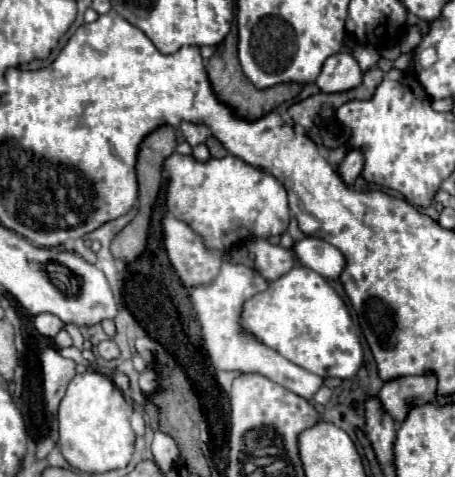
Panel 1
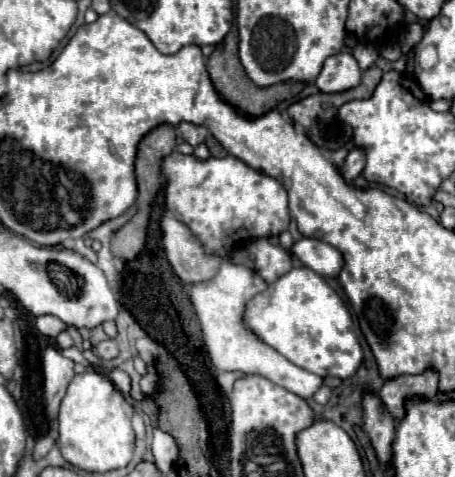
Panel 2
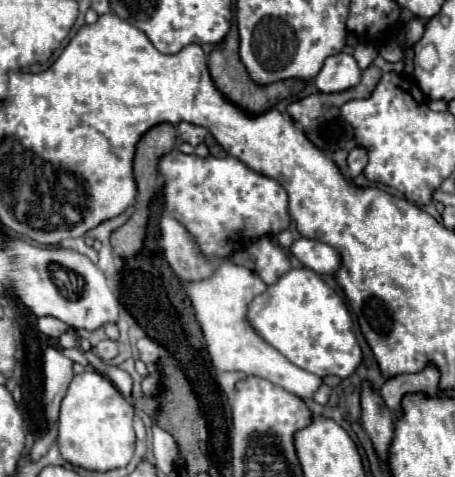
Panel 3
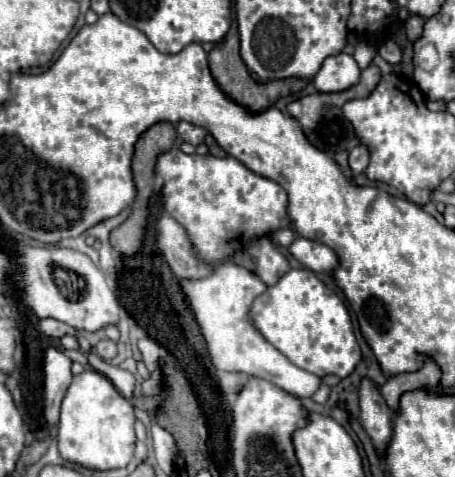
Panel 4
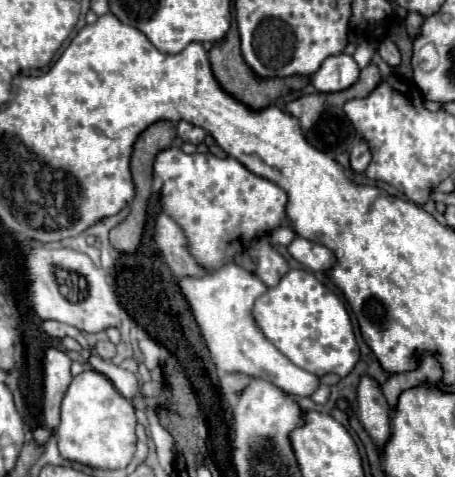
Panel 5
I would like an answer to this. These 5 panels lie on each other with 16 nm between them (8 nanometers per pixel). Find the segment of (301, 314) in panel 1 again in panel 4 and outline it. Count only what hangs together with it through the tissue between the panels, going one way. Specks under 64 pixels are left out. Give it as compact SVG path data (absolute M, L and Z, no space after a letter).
M294 268L274 286L268 286L268 290L252 302L250 320L254 328L288 360L301 368L308 363L319 377L336 374L346 378L362 358L348 308L312 270Z

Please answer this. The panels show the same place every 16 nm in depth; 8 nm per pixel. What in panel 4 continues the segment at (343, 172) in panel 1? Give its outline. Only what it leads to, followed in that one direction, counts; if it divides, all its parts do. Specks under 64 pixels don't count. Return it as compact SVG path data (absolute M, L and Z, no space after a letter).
M362 144L354 146L350 156L348 156L348 168L350 168L350 174L356 176L360 172L364 172L364 168L368 166L368 148L364 148Z

